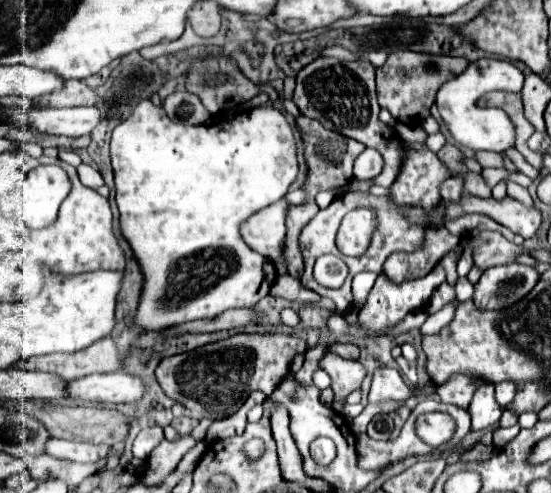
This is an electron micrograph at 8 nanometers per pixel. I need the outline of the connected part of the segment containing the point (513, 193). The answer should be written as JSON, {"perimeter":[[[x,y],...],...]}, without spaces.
{"perimeter":[[[507,180],[506,184],[507,184],[507,195],[517,199],[527,207],[530,208],[534,207],[534,202],[532,201],[532,197],[530,196],[526,188],[510,180]]]}

